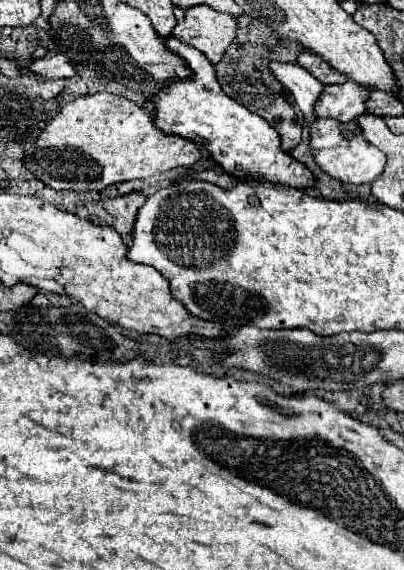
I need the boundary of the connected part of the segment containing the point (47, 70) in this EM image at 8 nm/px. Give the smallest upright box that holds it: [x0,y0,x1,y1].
[30,51,76,79]

